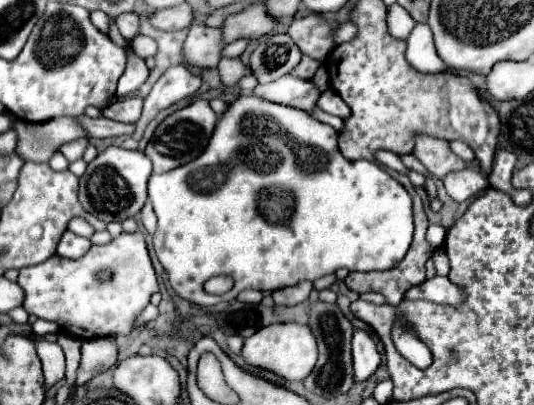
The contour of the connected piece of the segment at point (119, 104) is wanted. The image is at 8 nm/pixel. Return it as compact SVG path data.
M126 97L106 107L102 115L114 121L122 121L122 123L136 123L140 119L140 113L142 113L142 99Z

